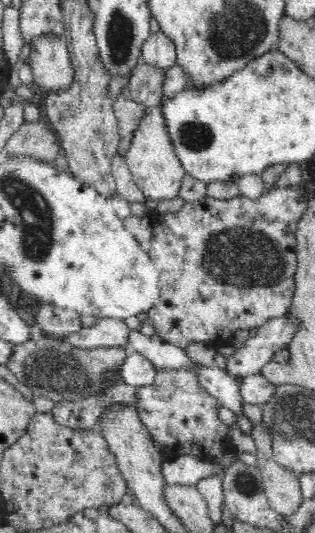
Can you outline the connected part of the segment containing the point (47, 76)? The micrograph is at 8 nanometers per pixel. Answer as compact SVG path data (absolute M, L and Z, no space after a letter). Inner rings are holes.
M47 34L34 40L28 63L36 86L48 94L70 90L75 82L75 67L65 38Z

